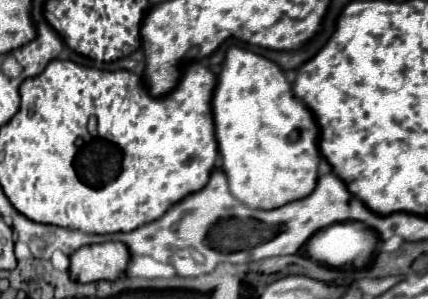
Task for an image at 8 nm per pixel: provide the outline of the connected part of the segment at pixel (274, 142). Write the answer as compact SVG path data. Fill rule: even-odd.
M229 47L221 65L221 73L217 75L211 107L215 121L215 137L219 145L219 157L212 172L221 169L225 173L230 193L233 193L235 199L253 209L273 209L291 203L293 199L303 199L305 195L309 195L309 191L313 191L313 187L317 185L319 165L319 129L311 111L293 95L293 89L277 63L247 49ZM293 131L301 133L297 141L291 141L289 137Z

